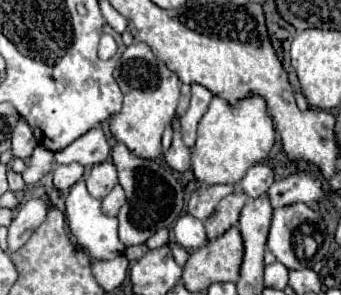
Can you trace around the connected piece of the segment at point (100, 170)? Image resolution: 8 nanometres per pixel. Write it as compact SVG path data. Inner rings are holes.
M102 162L102 164L92 166L88 176L86 176L86 184L88 184L88 192L94 198L104 198L118 184L114 164L112 162Z

